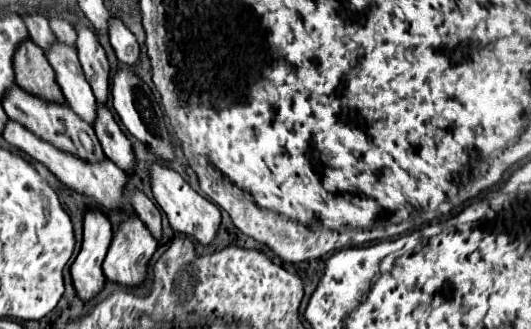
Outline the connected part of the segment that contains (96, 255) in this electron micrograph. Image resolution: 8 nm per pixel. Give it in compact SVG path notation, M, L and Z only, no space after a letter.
M88 211L84 217L84 241L76 261L70 267L76 295L82 301L94 299L106 283L102 261L112 241L112 227L104 213Z

